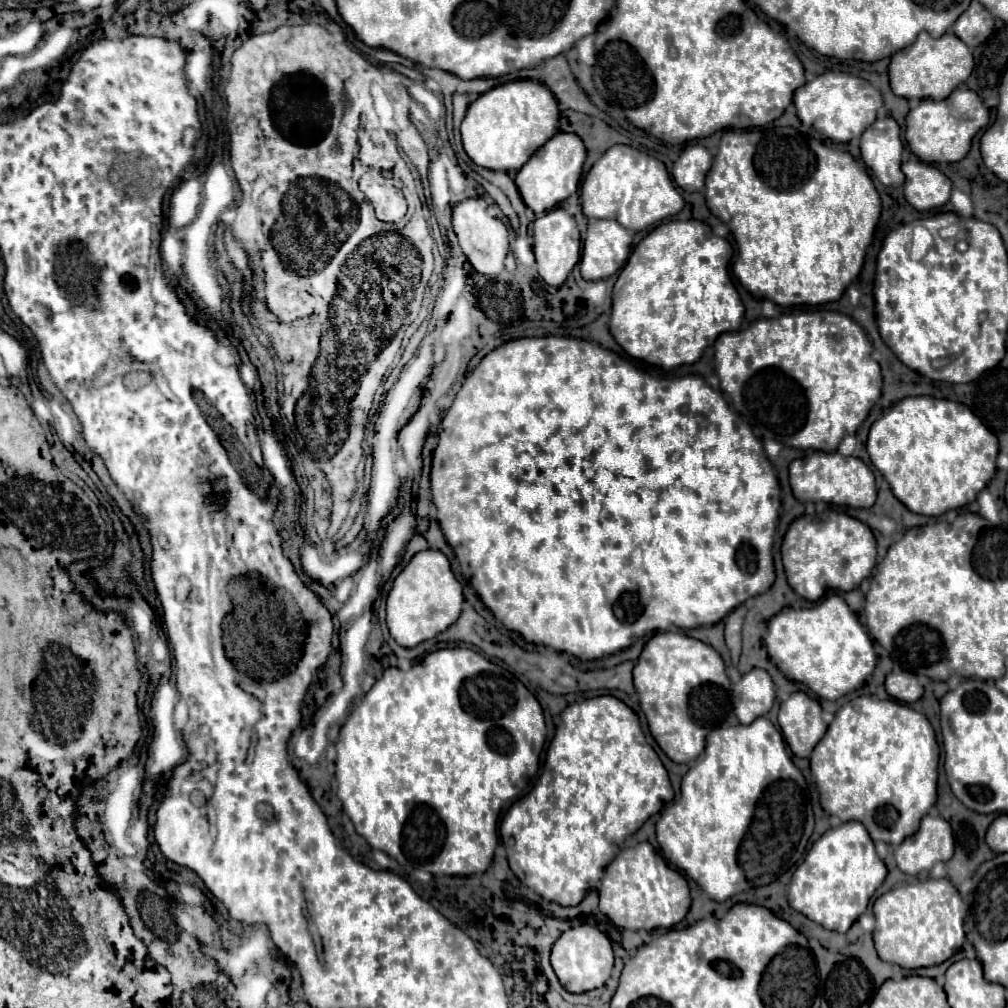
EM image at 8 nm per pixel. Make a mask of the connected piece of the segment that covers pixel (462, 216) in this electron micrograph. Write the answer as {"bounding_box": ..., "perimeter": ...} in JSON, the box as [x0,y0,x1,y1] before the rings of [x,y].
{"bounding_box":[451,198,509,276],"perimeter":[[[467,198],[463,202],[459,202],[453,212],[451,212],[451,224],[453,230],[457,234],[459,246],[463,250],[463,254],[467,256],[469,264],[485,276],[497,276],[503,272],[503,262],[509,250],[509,238],[507,238],[507,228],[499,218],[491,218],[487,214],[487,204],[483,200],[475,200],[475,198]]]}

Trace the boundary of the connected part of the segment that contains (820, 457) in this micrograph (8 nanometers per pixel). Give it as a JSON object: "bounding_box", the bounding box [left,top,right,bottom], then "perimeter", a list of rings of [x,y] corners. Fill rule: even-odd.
{"bounding_box":[789,452,875,508],"perimeter":[[[813,452],[805,458],[793,460],[789,464],[789,480],[793,496],[799,502],[827,502],[835,506],[853,506],[853,508],[871,508],[875,504],[875,478],[873,472],[859,458],[845,458],[839,452]]]}

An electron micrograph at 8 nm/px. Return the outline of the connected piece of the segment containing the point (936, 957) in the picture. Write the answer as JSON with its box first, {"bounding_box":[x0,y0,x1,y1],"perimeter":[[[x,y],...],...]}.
{"bounding_box":[873,878,965,968],"perimeter":[[[947,878],[889,890],[875,900],[873,914],[877,920],[873,942],[879,958],[903,968],[937,966],[949,960],[965,940],[965,904]]]}

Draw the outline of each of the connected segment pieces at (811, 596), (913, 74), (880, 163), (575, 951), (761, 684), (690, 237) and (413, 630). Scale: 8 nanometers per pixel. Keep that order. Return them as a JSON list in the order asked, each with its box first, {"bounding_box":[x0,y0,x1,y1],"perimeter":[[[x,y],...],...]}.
[{"bounding_box":[781,510,877,602],"perimeter":[[[827,510],[819,516],[797,518],[783,538],[781,556],[789,586],[805,600],[817,602],[825,590],[855,590],[871,574],[877,562],[877,548],[869,526],[847,514]]]},{"bounding_box":[889,32,973,100],"perimeter":[[[921,32],[917,40],[891,56],[889,80],[891,90],[903,98],[931,98],[943,100],[959,84],[963,84],[973,70],[973,56],[965,42],[955,38],[953,32],[943,34],[941,38],[931,38],[927,32]]]},{"bounding_box":[861,118,901,186],"perimeter":[[[893,118],[875,120],[861,136],[861,156],[877,180],[885,186],[901,186],[901,128]]]},{"bounding_box":[551,924,613,994],"perimeter":[[[589,924],[569,928],[567,932],[563,932],[557,938],[557,942],[551,948],[551,966],[553,966],[561,986],[567,992],[581,994],[581,992],[601,988],[607,982],[607,978],[611,976],[611,970],[613,970],[611,942],[601,930],[597,930],[597,928],[589,926]]]},{"bounding_box":[733,668,773,724],"perimeter":[[[753,668],[733,686],[733,706],[741,724],[751,724],[755,718],[767,714],[773,700],[773,680],[761,668]]]},{"bounding_box":[609,220,743,370],"perimeter":[[[669,220],[651,230],[633,250],[613,288],[613,312],[609,330],[617,344],[631,356],[663,370],[693,364],[719,334],[737,330],[743,306],[729,280],[729,262],[733,250],[725,238],[719,238],[699,220]]]},{"bounding_box":[387,550,463,648],"perimeter":[[[425,550],[411,558],[407,568],[395,578],[387,596],[387,626],[395,642],[403,648],[415,648],[417,644],[435,638],[447,630],[461,614],[463,588],[451,572],[447,556],[439,550]]]}]

